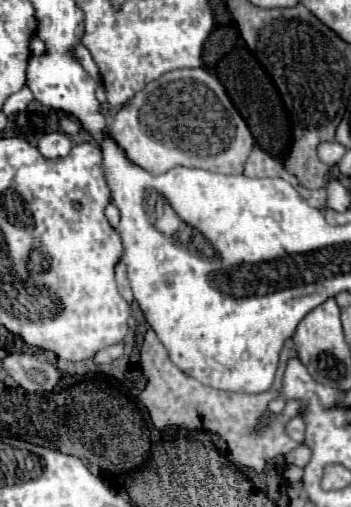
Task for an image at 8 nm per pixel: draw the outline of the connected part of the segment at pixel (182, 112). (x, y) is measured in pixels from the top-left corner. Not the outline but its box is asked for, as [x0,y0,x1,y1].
[109,69,253,175]

